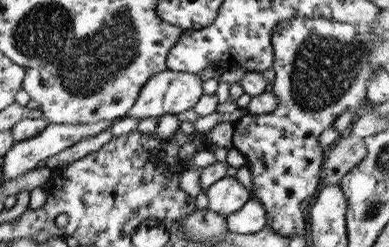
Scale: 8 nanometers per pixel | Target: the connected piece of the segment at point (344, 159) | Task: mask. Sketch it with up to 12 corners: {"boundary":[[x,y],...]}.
{"boundary":[[347,132],[326,149],[325,185],[336,184],[365,156],[363,138]]}

